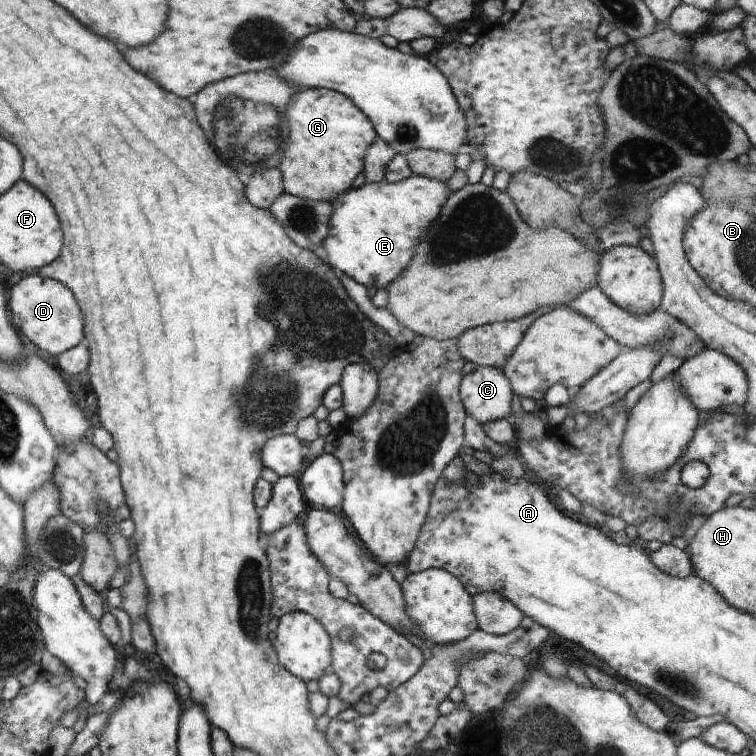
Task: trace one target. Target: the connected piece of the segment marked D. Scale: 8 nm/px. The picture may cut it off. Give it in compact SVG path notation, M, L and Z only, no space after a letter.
M30 275L14 284L10 294L13 324L22 332L22 336L40 350L58 356L62 352L72 351L82 340L84 318L72 296L72 292L60 281L40 275Z

